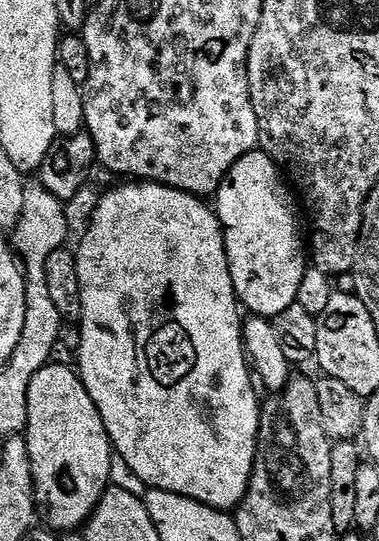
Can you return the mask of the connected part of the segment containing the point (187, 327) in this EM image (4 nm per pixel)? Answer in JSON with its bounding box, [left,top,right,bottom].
[76,182,262,510]

